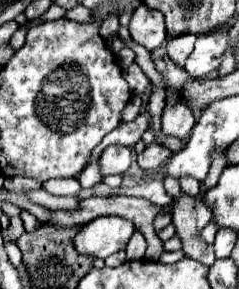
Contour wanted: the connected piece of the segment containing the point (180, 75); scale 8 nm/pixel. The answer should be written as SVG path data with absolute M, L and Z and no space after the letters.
M165 54L162 57L165 63L168 63L168 71L166 71L166 77L164 77L164 83L166 83L166 89L170 87L170 85L174 85L176 89L180 89L182 85L184 85L184 81L186 81L186 71L180 71L178 67L174 67L174 63L170 61L170 58Z

